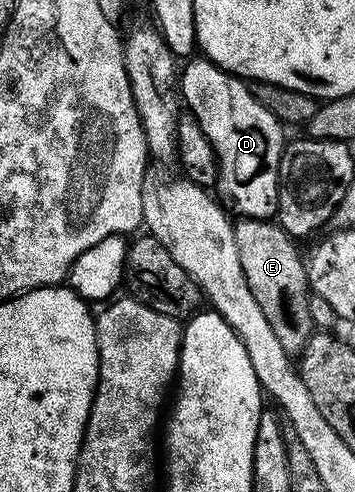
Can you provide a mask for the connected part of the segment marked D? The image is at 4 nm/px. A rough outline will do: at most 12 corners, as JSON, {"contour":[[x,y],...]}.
{"contour":[[205,56],[180,98],[218,157],[217,201],[238,218],[278,208],[279,122]]}

